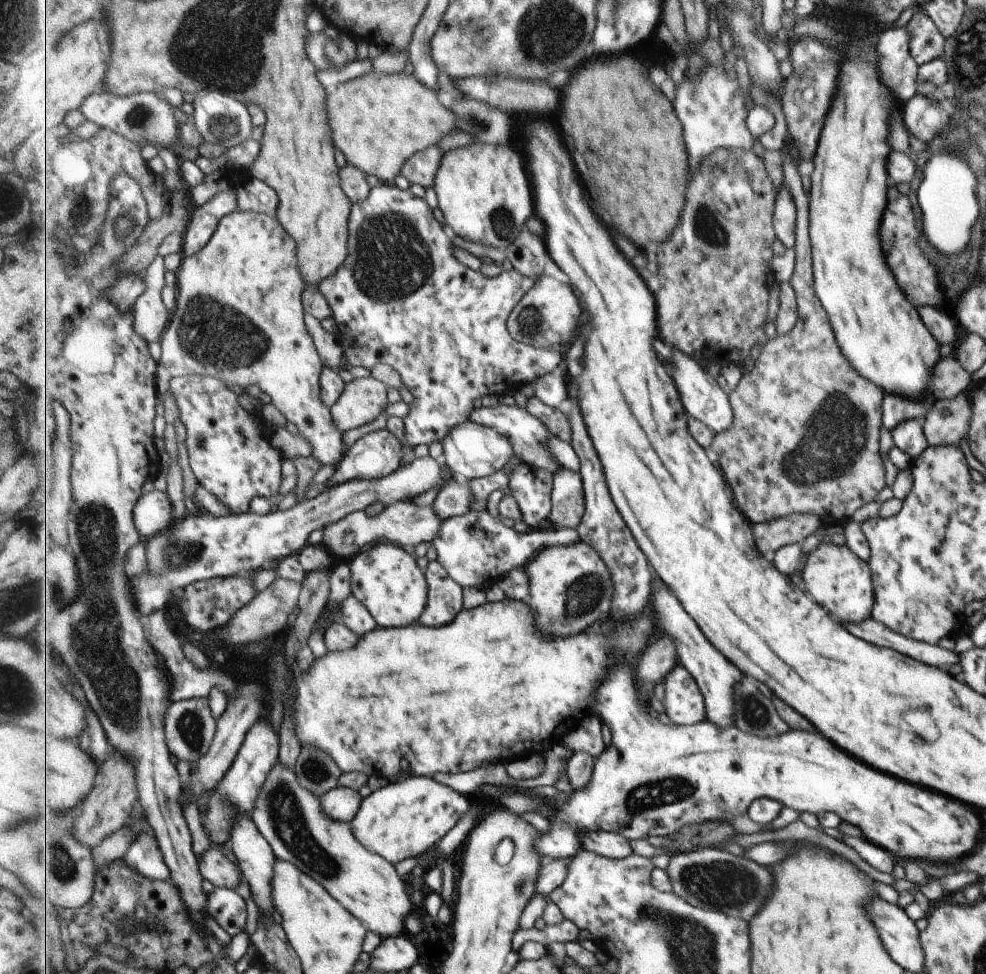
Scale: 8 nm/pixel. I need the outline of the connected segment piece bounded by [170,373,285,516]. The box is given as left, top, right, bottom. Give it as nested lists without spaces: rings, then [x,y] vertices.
[[[191,373],[189,376],[178,377],[172,381],[170,391],[179,410],[179,419],[187,432],[190,468],[200,486],[227,506],[232,516],[249,512],[249,502],[255,497],[270,499],[279,494],[281,462],[285,456],[271,444],[275,426],[271,426],[262,415],[258,417],[245,410],[237,402],[238,395],[227,387],[227,382],[211,374]]]

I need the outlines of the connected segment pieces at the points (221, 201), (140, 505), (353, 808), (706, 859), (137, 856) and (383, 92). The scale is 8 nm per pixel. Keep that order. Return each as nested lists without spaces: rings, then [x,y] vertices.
[[[236,186],[232,190],[218,192],[213,200],[197,205],[190,223],[183,234],[186,256],[197,256],[210,243],[221,220],[238,210]]]
[[[152,490],[143,495],[135,506],[135,526],[141,538],[150,539],[173,523],[174,504],[167,491]]]
[[[337,787],[320,796],[323,812],[339,820],[339,822],[351,822],[359,814],[359,806],[363,797],[358,790],[350,787]]]
[[[705,848],[691,854],[677,854],[672,857],[666,871],[671,878],[673,892],[682,896],[689,904],[707,910],[729,912],[731,916],[739,916],[745,920],[751,920],[763,906],[773,880],[773,874],[767,866],[759,866],[749,858],[735,856],[720,848]]]
[[[151,829],[139,834],[124,860],[147,878],[171,882],[171,868],[167,866],[156,834]]]
[[[409,69],[393,74],[372,70],[348,82],[339,83],[333,93],[327,94],[327,114],[331,118],[335,146],[344,154],[346,162],[355,164],[359,170],[390,184],[401,175],[401,168],[417,152],[437,146],[443,136],[459,130],[459,116],[451,112],[451,106],[445,106],[435,90],[423,84]]]

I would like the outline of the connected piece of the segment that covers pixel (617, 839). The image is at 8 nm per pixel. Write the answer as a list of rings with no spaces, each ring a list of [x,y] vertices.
[[[613,831],[583,832],[582,848],[614,859],[624,859],[633,854],[629,839]]]

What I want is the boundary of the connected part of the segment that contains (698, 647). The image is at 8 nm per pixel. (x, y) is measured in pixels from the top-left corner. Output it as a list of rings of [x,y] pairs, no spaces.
[[[655,570],[655,592],[653,592],[653,598],[651,598],[651,606],[653,606],[653,612],[655,612],[657,620],[659,620],[659,628],[665,630],[663,634],[673,638],[673,642],[677,646],[677,656],[681,660],[681,665],[691,672],[691,676],[694,676],[699,688],[703,690],[703,696],[706,697],[707,721],[711,720],[719,728],[729,728],[729,724],[737,726],[735,724],[733,686],[743,676],[743,672],[735,664],[731,664],[707,640],[707,636],[697,626],[697,622],[683,610],[681,602],[669,592],[665,582],[657,576],[657,570]]]

